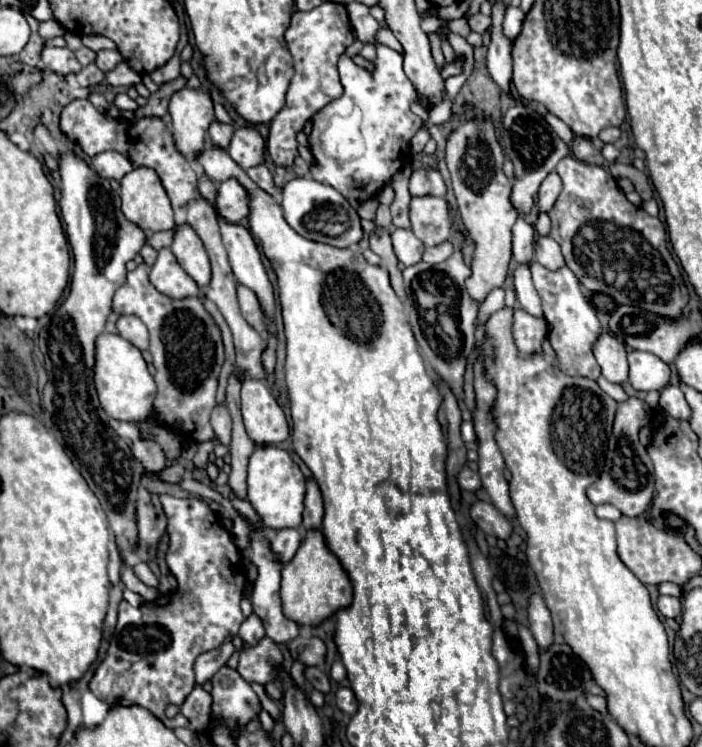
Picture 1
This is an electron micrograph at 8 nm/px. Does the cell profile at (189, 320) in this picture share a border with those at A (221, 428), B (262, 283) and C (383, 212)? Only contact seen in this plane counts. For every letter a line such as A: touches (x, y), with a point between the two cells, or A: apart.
A: touches (210, 422)
B: apart
C: apart

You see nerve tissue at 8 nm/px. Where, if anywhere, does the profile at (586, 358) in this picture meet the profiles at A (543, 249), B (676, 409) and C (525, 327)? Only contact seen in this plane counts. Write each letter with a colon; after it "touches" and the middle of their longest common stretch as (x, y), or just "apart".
A: touches (546, 267)
B: apart
C: touches (546, 326)

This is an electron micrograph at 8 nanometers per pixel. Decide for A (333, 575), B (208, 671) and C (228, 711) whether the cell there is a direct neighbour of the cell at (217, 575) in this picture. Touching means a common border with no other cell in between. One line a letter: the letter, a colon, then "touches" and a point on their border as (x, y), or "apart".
A: apart
B: touches (209, 650)
C: touches (242, 676)

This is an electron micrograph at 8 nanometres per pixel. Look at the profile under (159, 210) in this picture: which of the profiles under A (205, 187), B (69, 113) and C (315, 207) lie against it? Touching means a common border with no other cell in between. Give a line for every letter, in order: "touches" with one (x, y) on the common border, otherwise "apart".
A: apart
B: touches (159, 181)
C: apart

